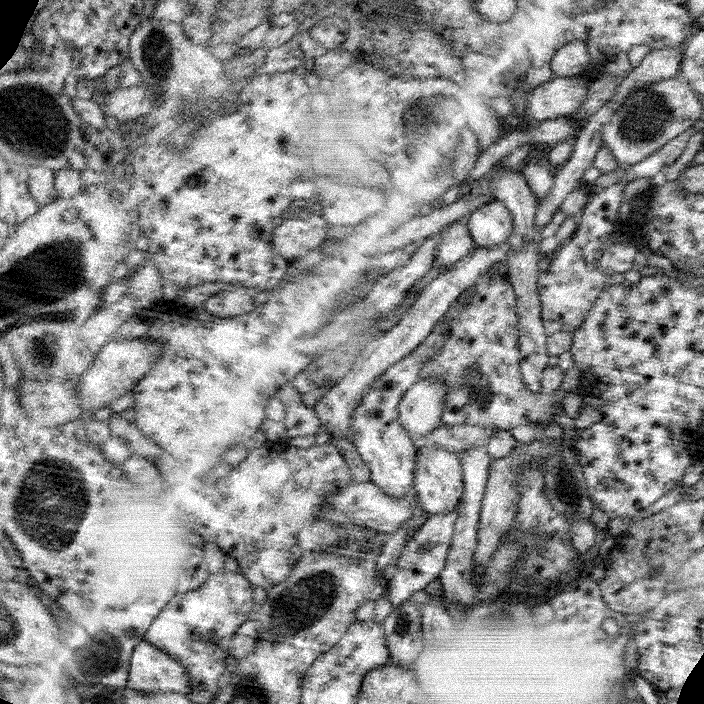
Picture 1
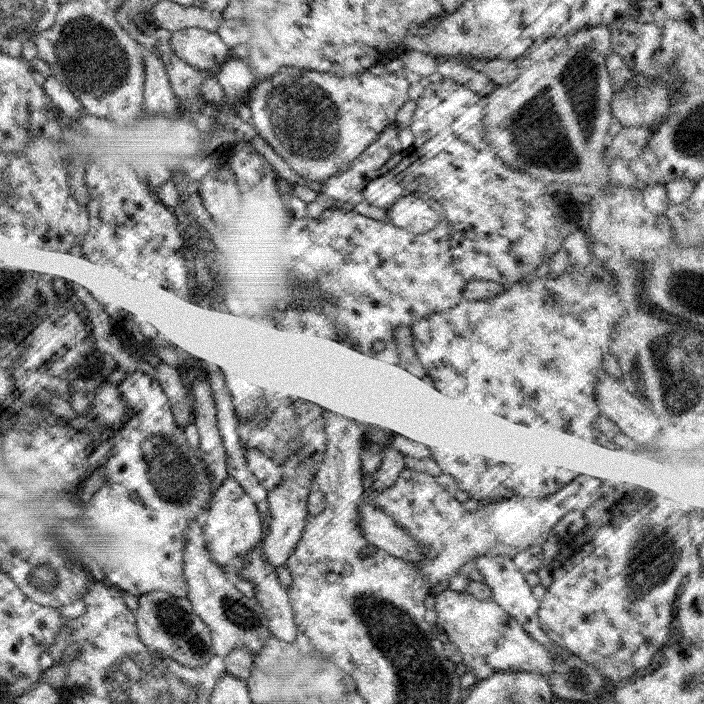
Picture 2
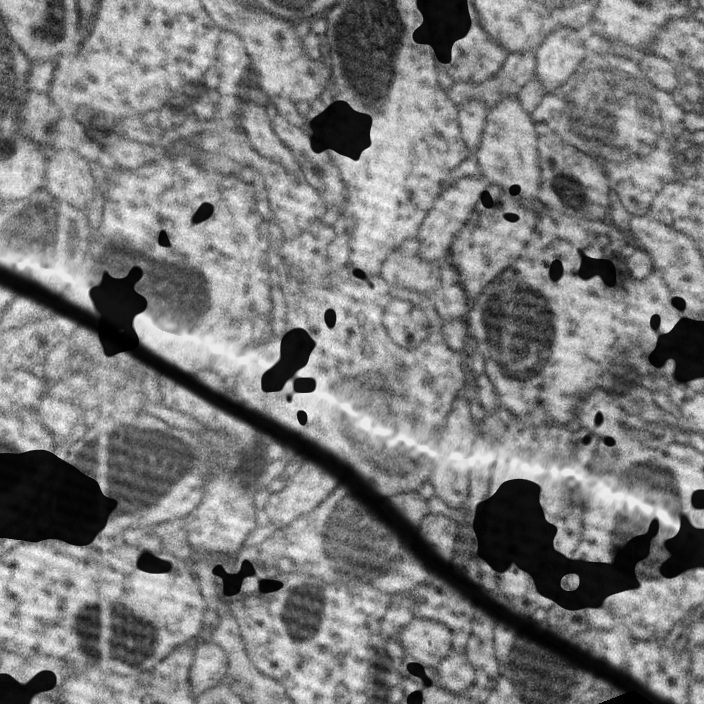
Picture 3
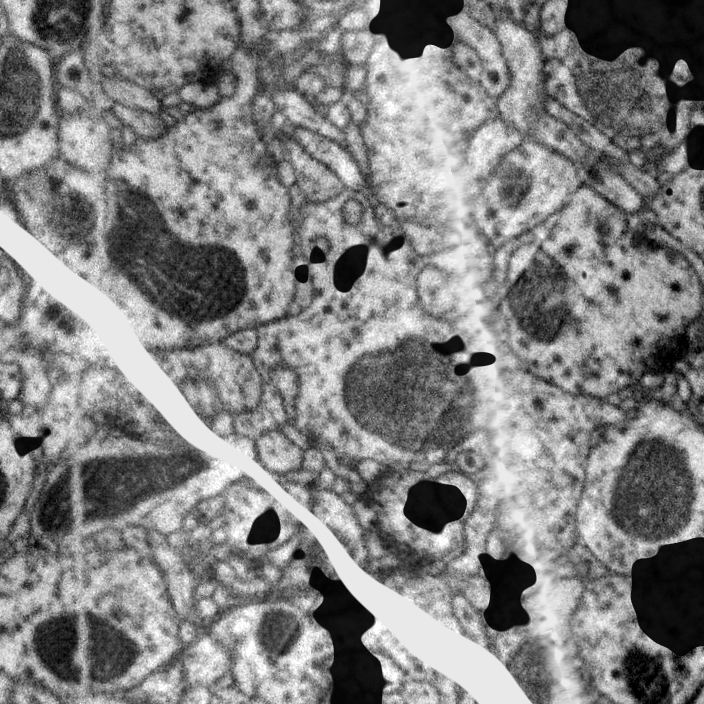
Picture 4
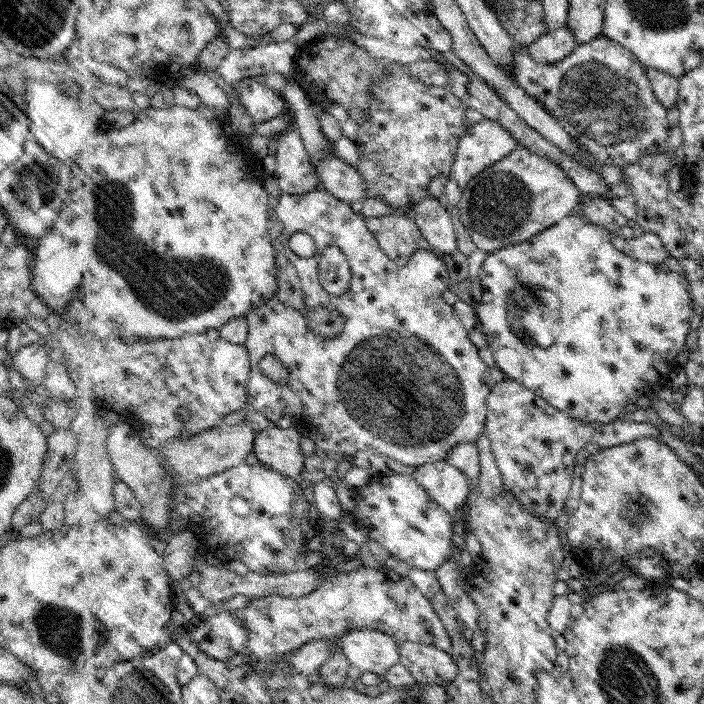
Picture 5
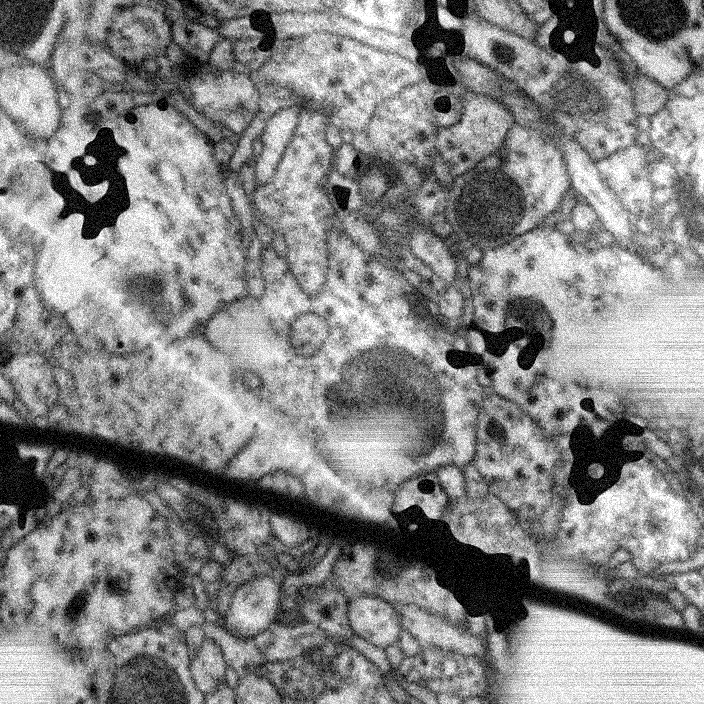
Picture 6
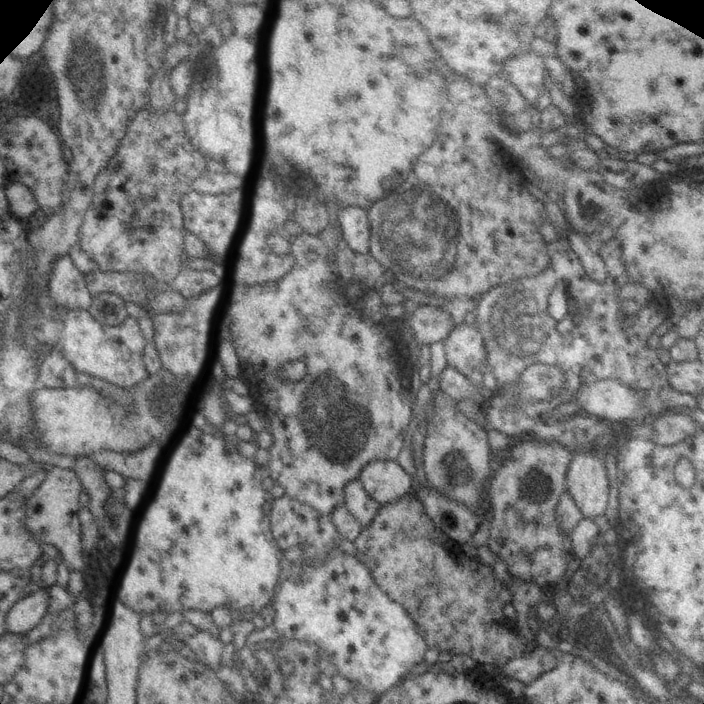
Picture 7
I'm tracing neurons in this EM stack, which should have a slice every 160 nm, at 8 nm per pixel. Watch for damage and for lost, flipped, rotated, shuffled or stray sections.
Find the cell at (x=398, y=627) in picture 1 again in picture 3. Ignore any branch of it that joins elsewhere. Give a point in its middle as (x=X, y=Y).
(x=519, y=70)

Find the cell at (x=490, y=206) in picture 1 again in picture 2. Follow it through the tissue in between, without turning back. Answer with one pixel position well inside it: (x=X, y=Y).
(x=217, y=192)

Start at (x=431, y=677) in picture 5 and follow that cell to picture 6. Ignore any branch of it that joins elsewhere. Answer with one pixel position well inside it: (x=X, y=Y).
(x=429, y=631)

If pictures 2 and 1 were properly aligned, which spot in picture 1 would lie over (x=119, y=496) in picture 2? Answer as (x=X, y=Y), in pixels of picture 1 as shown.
(x=560, y=495)

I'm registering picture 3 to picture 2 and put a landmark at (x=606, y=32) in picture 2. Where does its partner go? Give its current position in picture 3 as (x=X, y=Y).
(x=41, y=550)

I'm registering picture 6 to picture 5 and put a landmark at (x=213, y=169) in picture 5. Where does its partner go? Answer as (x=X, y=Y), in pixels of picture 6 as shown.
(x=202, y=173)

